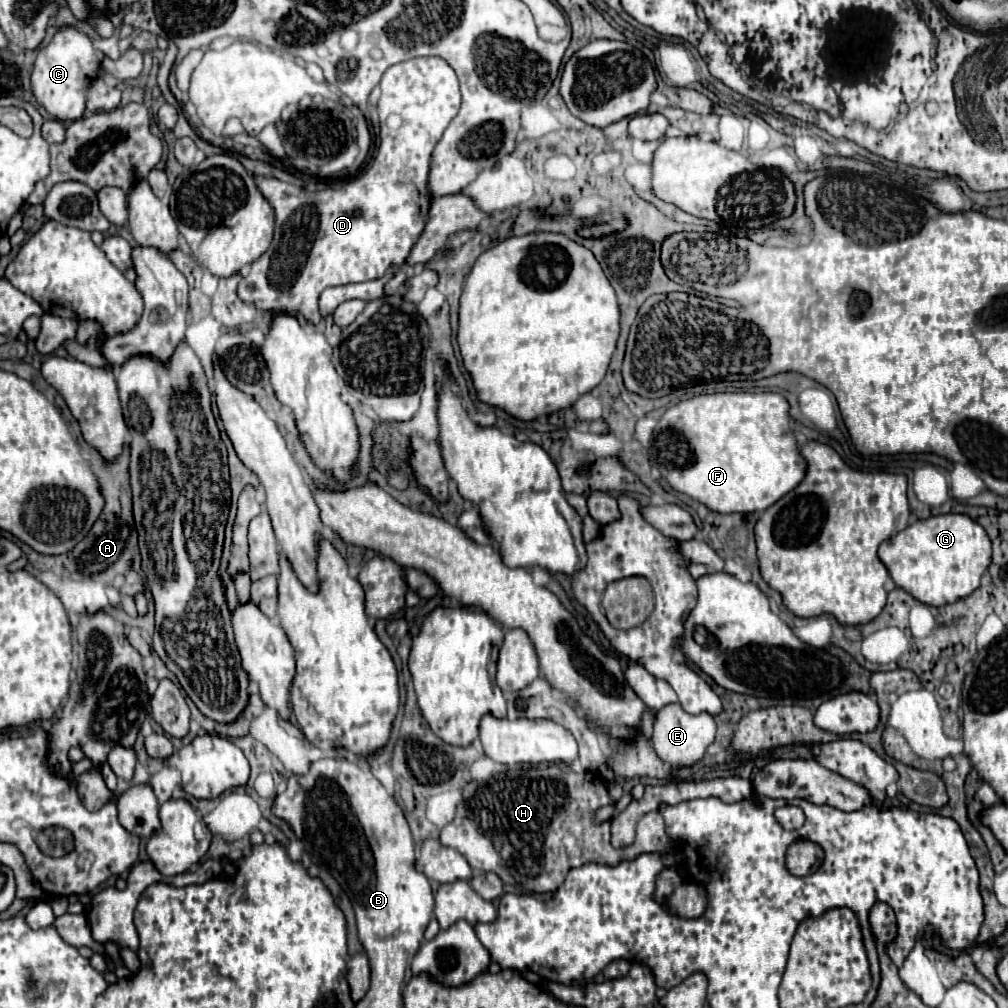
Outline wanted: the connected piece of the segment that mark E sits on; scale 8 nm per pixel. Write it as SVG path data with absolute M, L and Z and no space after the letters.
M668 704L656 714L654 722L654 734L652 734L652 746L658 754L658 758L674 768L684 768L692 766L694 762L702 760L706 754L706 748L714 742L716 734L716 722L710 714L686 714L680 704Z

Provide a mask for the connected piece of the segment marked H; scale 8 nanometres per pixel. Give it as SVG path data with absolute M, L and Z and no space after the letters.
M510 766L504 772L494 774L490 780L470 782L464 788L464 800L458 804L456 818L440 830L440 842L448 848L458 850L474 870L496 872L504 882L522 886L526 892L556 892L564 882L570 868L582 866L584 862L616 864L620 860L636 858L644 852L666 852L672 848L664 832L664 820L660 812L650 812L640 818L636 828L634 844L626 848L614 848L610 844L610 820L594 824L598 808L610 804L608 788L600 774L594 772L566 772L560 766Z

